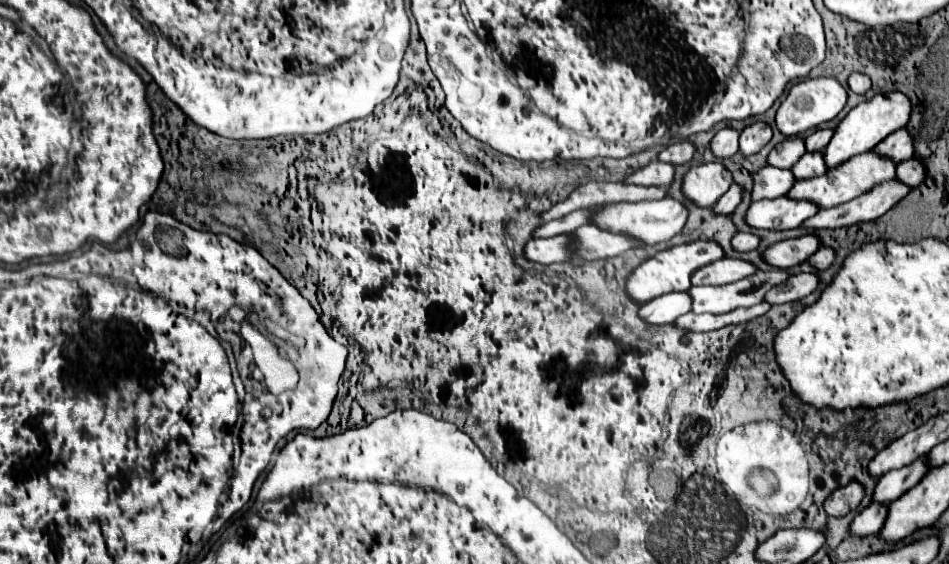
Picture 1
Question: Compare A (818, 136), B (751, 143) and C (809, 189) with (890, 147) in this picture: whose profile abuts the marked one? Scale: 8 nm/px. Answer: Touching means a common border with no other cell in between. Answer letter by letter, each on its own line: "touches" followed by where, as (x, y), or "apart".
A: apart
B: apart
C: touches (884, 157)

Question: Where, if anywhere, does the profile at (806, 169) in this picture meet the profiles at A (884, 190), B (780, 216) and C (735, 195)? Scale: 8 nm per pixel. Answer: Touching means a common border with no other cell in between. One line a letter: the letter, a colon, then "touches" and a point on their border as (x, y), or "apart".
A: apart
B: apart
C: apart

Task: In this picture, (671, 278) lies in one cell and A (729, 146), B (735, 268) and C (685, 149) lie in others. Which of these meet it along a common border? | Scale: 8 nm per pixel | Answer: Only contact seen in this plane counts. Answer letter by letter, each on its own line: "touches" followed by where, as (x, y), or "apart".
A: apart
B: touches (703, 266)
C: apart

